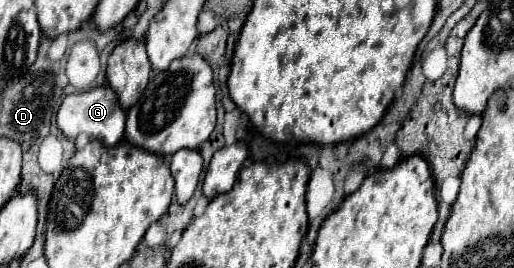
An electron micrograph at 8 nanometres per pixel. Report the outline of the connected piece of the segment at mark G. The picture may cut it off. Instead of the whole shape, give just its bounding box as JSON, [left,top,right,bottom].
[56,85,126,145]

